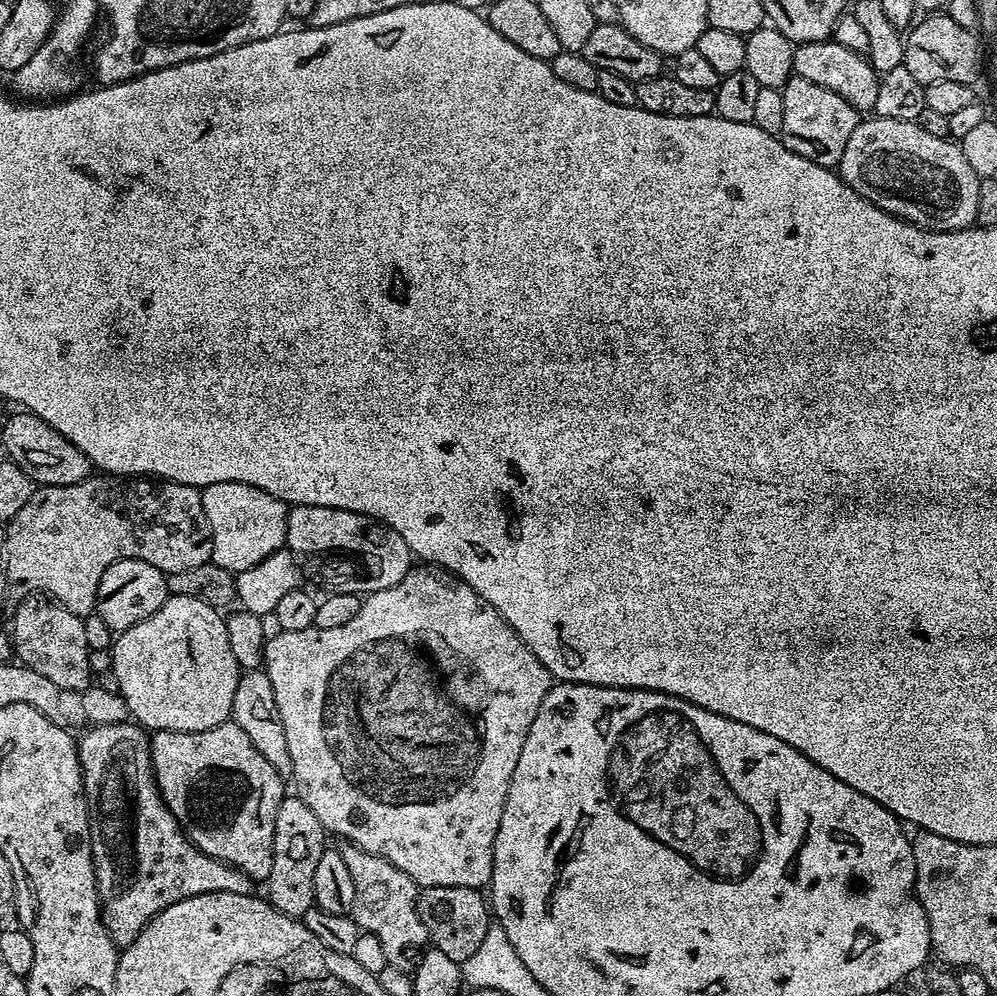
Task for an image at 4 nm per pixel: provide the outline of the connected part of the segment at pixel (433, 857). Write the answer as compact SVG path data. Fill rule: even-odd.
M413 566L402 582L386 590L367 593L361 599L358 614L354 614L346 626L313 626L306 630L280 632L278 638L266 640L262 670L270 678L270 686L274 686L274 702L278 702L278 714L282 714L282 726L286 729L292 763L290 780L296 783L295 795L314 810L314 818L318 818L325 833L332 835L333 832L341 836L341 841L386 858L386 862L398 866L398 870L421 889L466 886L484 890L491 885L494 842L498 838L510 778L514 766L518 766L522 742L526 742L526 734L530 734L530 726L534 726L538 706L542 706L542 698L551 690L554 677L490 602L481 598L466 581L443 568Z

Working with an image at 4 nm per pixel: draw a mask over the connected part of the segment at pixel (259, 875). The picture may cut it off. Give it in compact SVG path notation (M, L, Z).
M229 722L197 732L152 732L150 751L158 790L190 843L202 854L246 873L254 882L267 882L270 866L274 866L274 818L278 818L278 806L286 795L286 780L262 758L246 730Z

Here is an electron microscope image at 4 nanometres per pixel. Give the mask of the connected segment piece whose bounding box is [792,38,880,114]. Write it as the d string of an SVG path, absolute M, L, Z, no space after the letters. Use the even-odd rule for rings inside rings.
M835 38L795 45L792 53L792 70L795 75L806 78L806 82L818 82L818 86L826 86L826 90L832 90L838 94L838 98L850 102L850 106L854 106L861 114L871 113L875 109L880 76L873 70L867 55L846 50L846 46L842 46Z

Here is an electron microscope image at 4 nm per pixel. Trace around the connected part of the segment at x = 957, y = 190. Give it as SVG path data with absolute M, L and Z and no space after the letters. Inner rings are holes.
M894 118L861 119L860 125L850 134L846 150L842 153L842 162L838 165L838 175L862 198L874 202L882 210L907 224L917 224L929 232L953 232L970 228L976 224L978 214L978 186L981 177L970 170L966 154L962 154L959 143L951 138L937 138L934 134L922 130L914 120L895 120Z

